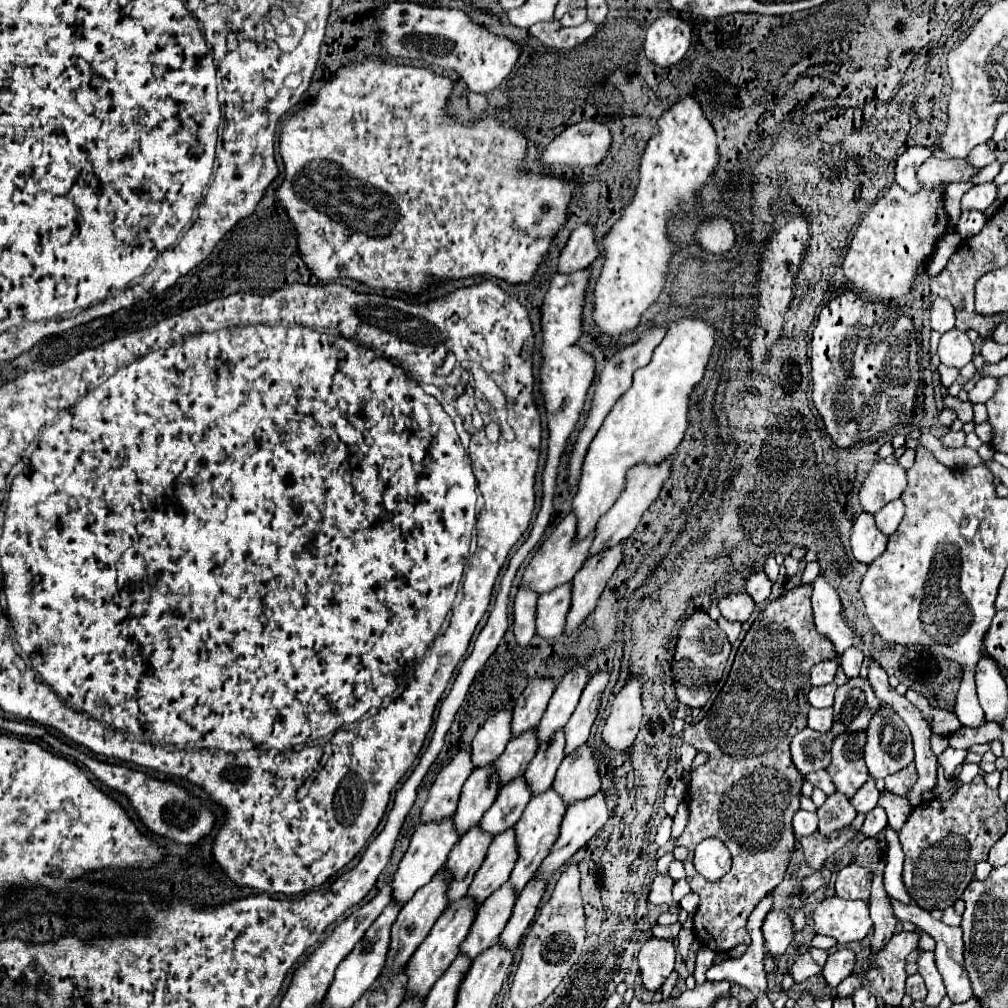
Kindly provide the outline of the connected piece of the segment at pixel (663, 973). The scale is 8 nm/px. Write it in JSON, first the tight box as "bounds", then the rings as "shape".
{"bounds":[639,938,675,990],"shape":[[[649,938],[639,952],[639,974],[647,990],[659,990],[675,966],[673,940]]]}

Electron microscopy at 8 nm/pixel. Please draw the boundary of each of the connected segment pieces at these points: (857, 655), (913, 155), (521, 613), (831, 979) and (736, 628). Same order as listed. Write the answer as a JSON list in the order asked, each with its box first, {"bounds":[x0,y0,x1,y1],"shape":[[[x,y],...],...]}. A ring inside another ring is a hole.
[{"bounds":[841,648,863,678],"shape":[[[851,648],[851,650],[847,650],[845,654],[843,654],[843,662],[841,662],[841,666],[843,666],[843,670],[845,670],[845,674],[849,676],[849,678],[857,678],[857,674],[859,674],[859,668],[861,668],[861,664],[863,664],[863,654],[861,654],[861,650],[857,650],[857,648]]]},{"bounds":[895,146,931,194],"shape":[[[915,146],[915,148],[909,148],[907,152],[903,152],[899,158],[897,158],[897,168],[895,168],[895,182],[907,190],[909,194],[917,194],[923,184],[919,182],[917,178],[917,170],[919,166],[931,156],[931,150],[929,148],[921,148],[921,146]]]},{"bounds":[513,586,537,648],"shape":[[[521,586],[513,602],[513,616],[515,616],[513,632],[521,648],[529,646],[531,638],[535,636],[535,602],[537,602],[535,592]]]},{"bounds":[823,948,855,988],"shape":[[[839,948],[837,952],[829,954],[827,964],[823,966],[823,978],[831,988],[837,988],[839,982],[843,982],[855,968],[855,954],[847,948]]]},{"bounds":[717,618,741,642],"shape":[[[719,618],[717,622],[719,622],[721,630],[725,630],[729,642],[735,642],[737,636],[739,636],[739,632],[741,632],[741,622],[729,622],[729,620],[725,620],[725,618]]]}]

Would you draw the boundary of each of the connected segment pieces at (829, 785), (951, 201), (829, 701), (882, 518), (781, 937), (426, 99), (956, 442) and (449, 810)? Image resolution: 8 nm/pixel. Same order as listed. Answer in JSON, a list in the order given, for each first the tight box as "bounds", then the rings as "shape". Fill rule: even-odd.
[{"bounds":[805,770,835,794],"shape":[[[819,770],[819,772],[811,772],[805,776],[807,782],[811,782],[813,788],[823,790],[825,794],[833,794],[835,792],[835,784],[831,782],[831,776],[827,774],[827,770]]]},{"bounds":[945,182,973,230],"shape":[[[957,182],[957,184],[949,184],[947,186],[947,190],[945,190],[945,212],[949,216],[949,230],[955,230],[957,220],[961,216],[959,200],[971,186],[973,186],[971,182]]]},{"bounds":[809,682,837,708],"shape":[[[831,682],[827,686],[819,686],[819,688],[811,688],[809,692],[809,704],[815,708],[829,708],[833,706],[833,694],[837,690],[837,684]]]},{"bounds":[875,498,905,536],"shape":[[[901,498],[891,500],[887,506],[883,506],[883,508],[875,514],[875,520],[877,520],[879,530],[883,530],[883,534],[891,536],[891,534],[897,530],[897,526],[899,526],[903,514],[905,514],[905,504],[903,504],[903,500],[901,500]]]},{"bounds":[763,910,793,958],"shape":[[[771,910],[763,920],[763,936],[765,936],[765,950],[773,958],[781,958],[793,938],[789,914],[783,910]]]},{"bounds":[277,60,573,294],"shape":[[[361,60],[343,66],[337,72],[337,76],[319,90],[317,100],[311,106],[305,106],[301,112],[293,114],[291,120],[283,126],[279,152],[285,162],[285,180],[277,190],[277,198],[291,216],[291,222],[295,224],[295,230],[299,234],[299,252],[311,274],[315,274],[321,280],[353,278],[367,284],[369,288],[379,288],[379,290],[397,288],[411,294],[423,292],[431,282],[449,280],[449,278],[495,276],[507,280],[509,284],[531,280],[543,254],[551,244],[551,238],[557,234],[557,230],[563,226],[567,218],[567,204],[571,200],[573,184],[547,174],[521,172],[519,168],[521,168],[521,160],[525,158],[527,140],[521,134],[499,124],[495,118],[481,118],[475,120],[473,126],[463,126],[461,122],[447,116],[445,102],[447,96],[451,94],[451,88],[453,88],[451,80],[433,74],[429,68]]]},{"bounds":[939,430,965,448],"shape":[[[959,430],[959,432],[947,432],[945,436],[939,438],[943,446],[949,446],[949,448],[961,448],[965,444],[965,432]]]},{"bounds":[421,750,473,822],"shape":[[[471,750],[459,752],[437,776],[429,790],[427,804],[421,810],[421,822],[443,822],[455,814],[461,788],[469,774],[473,772],[471,766]]]}]

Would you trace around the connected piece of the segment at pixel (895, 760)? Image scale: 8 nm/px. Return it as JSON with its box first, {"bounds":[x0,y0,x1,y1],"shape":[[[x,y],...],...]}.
{"bounds":[865,704,913,778],"shape":[[[883,704],[871,718],[867,728],[867,744],[865,744],[865,762],[869,768],[869,774],[873,778],[887,778],[889,774],[895,774],[897,770],[905,768],[913,762],[913,746],[911,746],[911,732],[907,730],[907,724],[899,714],[889,706]]]}

